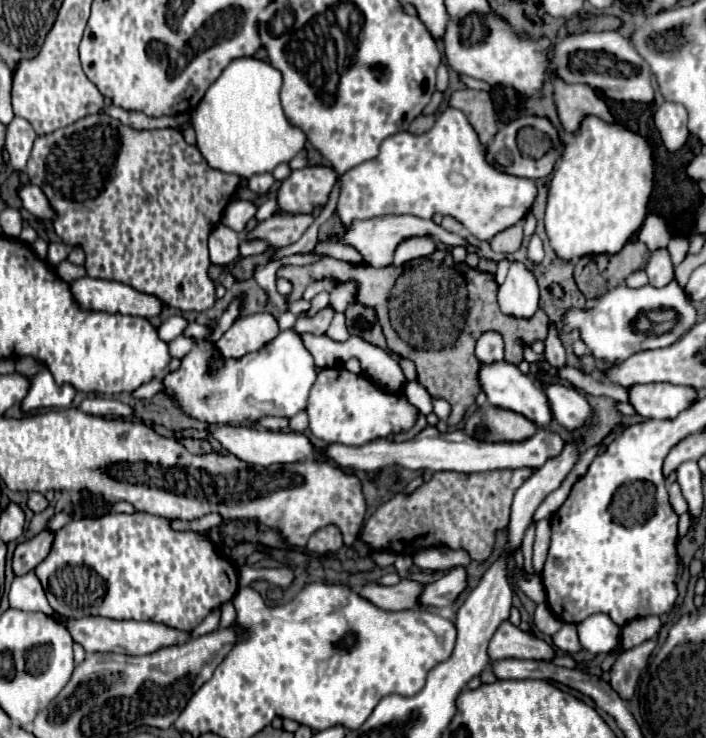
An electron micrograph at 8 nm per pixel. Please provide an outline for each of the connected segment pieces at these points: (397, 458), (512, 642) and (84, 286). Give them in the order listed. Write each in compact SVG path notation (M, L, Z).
M427 426L413 440L393 442L389 438L377 438L375 442L367 442L363 446L343 446L331 444L323 454L327 460L333 460L341 468L351 470L379 470L383 466L399 464L411 470L455 470L455 472L489 472L489 470L517 470L517 468L539 468L549 458L557 456L563 448L563 440L557 432L537 430L531 438L523 442L479 442L467 436L461 430L439 432L435 426Z
M503 622L489 642L489 658L531 658L531 660L553 660L555 648L541 638L533 638L527 632L515 628L511 622Z
M79 278L71 284L71 292L81 308L119 312L141 318L159 316L165 310L165 302L153 294L143 294L123 282L101 278Z

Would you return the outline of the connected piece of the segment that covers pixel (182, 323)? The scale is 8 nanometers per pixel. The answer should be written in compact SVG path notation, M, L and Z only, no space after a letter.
M171 316L171 318L167 318L167 320L157 328L157 334L159 334L161 340L171 342L171 340L175 340L177 336L181 336L187 326L189 326L189 320L185 320L183 316Z

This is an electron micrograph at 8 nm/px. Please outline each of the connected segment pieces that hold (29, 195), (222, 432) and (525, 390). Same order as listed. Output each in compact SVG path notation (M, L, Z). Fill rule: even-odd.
M33 184L19 186L17 196L19 196L19 200L21 200L21 206L23 206L29 214L33 214L33 216L37 216L37 218L43 218L43 220L49 220L49 222L53 220L55 214L53 214L53 210L51 210L51 206L49 206L45 194L39 190L39 186L33 186Z
M217 428L215 430L217 440L227 448L227 452L235 454L237 458L249 462L249 464L259 464L259 466L269 466L269 464L291 464L291 462L301 462L309 456L315 456L315 450L311 442L307 440L305 434L299 432L273 432L265 428Z
M499 360L499 362L491 362L491 366L479 366L479 384L481 384L481 392L485 392L489 404L519 412L519 414L527 416L529 420L537 422L539 426L547 428L547 424L551 420L551 408L549 408L547 396L537 386L537 382L529 374L523 374L515 364L511 364L507 360Z

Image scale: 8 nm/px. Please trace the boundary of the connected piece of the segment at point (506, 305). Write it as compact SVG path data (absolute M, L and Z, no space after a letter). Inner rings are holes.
M511 262L509 274L497 292L499 306L515 318L531 318L539 308L539 284L525 262Z

